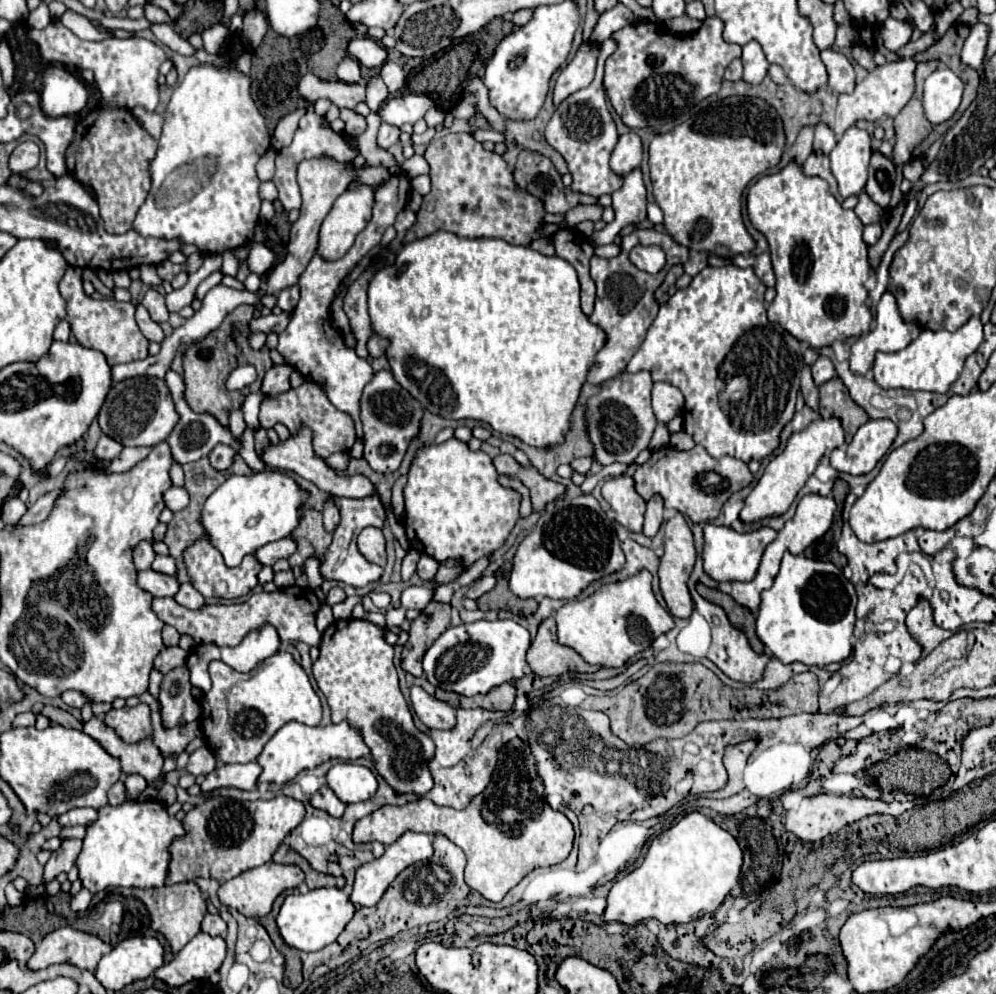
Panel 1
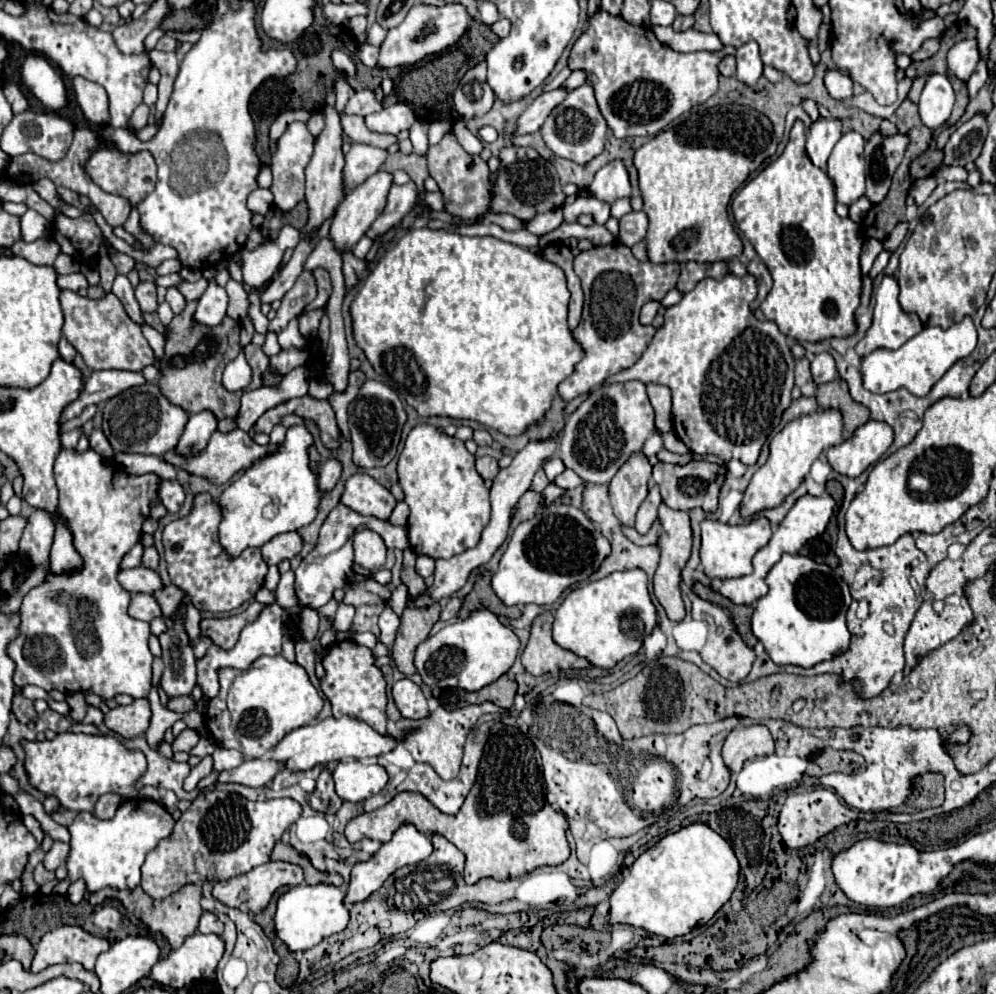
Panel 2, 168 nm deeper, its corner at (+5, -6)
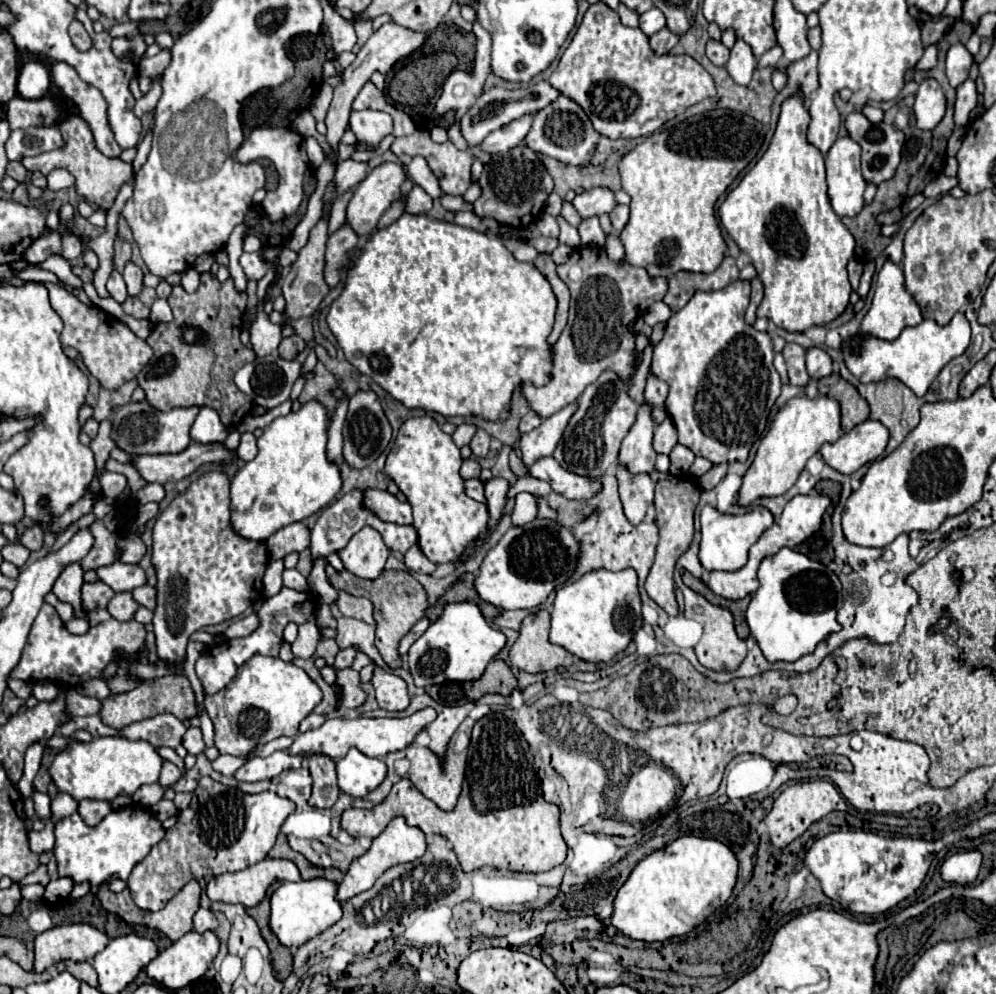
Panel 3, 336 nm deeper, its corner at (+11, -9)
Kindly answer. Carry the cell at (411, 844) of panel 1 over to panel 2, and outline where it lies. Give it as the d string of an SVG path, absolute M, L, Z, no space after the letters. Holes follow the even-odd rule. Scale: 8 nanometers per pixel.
M402 824L390 842L384 842L380 846L380 850L366 862L358 862L352 868L352 878L348 884L348 894L344 898L344 904L354 904L354 902L362 902L366 900L372 892L376 892L390 874L394 874L398 868L406 866L406 864L416 864L422 862L424 858L428 858L432 852L432 842L428 840L426 834L422 834L418 828L414 828L412 824Z

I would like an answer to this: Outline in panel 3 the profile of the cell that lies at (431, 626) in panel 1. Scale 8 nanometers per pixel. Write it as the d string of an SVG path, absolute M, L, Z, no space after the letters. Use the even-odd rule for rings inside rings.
M326 565L328 581L350 595L368 597L374 603L374 619L376 619L376 647L390 669L402 667L402 657L398 653L398 645L402 637L424 617L428 609L428 597L424 587L408 573L408 571L382 571L378 579L360 579L350 571L336 571L332 565Z

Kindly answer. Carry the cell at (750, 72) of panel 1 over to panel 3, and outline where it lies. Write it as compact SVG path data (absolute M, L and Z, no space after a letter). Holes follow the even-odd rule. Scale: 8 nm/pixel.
M738 39L730 51L730 61L726 63L726 71L738 85L748 85L752 81L754 69L756 69L756 59L752 55L750 45Z

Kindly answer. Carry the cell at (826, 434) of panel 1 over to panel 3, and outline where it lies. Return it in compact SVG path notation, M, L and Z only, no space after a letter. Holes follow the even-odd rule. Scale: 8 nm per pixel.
M796 397L796 399L788 401L786 407L776 413L770 431L762 439L752 465L744 475L738 505L748 507L760 497L784 495L796 483L798 475L804 471L806 461L814 453L818 453L818 449L824 443L834 443L840 435L842 435L840 405L836 399L830 399L830 397L816 397L816 399Z

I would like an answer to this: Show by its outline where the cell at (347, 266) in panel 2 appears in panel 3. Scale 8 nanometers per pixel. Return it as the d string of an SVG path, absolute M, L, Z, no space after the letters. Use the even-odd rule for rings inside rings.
M346 223L328 237L324 279L330 289L334 289L338 285L338 281L344 273L344 263L348 263L348 259L352 259L352 247L356 247L356 243L358 243L358 237Z

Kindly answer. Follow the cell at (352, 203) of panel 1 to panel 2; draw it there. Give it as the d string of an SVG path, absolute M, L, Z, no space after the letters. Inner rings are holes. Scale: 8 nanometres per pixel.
M376 172L370 178L366 178L364 184L360 184L354 192L346 194L344 200L338 204L334 218L332 218L332 228L330 228L330 238L336 242L336 248L354 248L356 242L368 232L372 222L382 214L386 206L386 196L392 186L392 174L390 172Z

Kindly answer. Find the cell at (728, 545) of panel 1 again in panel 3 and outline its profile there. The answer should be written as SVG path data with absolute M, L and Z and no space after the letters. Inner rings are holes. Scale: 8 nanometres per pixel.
M706 505L700 513L702 541L700 541L700 563L706 571L738 571L748 561L748 549L758 537L772 525L772 515L764 507L754 507L744 515L724 515L714 507Z

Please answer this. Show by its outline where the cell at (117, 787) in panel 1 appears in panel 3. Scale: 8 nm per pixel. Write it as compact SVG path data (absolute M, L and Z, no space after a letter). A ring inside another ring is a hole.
M82 799L78 803L78 813L84 819L84 823L88 823L90 827L96 827L96 823L100 819L104 819L104 815L108 815L108 811L112 811L112 805L108 801L94 801L94 799Z

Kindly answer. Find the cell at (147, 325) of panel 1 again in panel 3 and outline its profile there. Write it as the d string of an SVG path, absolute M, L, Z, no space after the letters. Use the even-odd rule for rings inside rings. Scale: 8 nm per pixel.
M112 271L110 279L108 279L108 283L106 283L106 289L108 289L110 297L114 297L118 303L124 303L126 297L128 297L128 293L126 293L126 283L124 283L124 279L122 279L122 275L120 275L118 271Z

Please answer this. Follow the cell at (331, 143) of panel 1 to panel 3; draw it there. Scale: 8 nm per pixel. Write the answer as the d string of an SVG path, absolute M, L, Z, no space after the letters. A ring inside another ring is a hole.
M288 127L254 129L250 133L250 137L242 143L242 147L238 149L236 155L238 155L238 161L268 157L274 163L274 167L278 171L278 187L274 191L268 191L266 199L262 201L262 209L272 221L278 221L278 219L284 219L284 217L296 213L296 209L302 201L304 173L308 169L308 155L306 155L306 147L304 147L304 137L300 133L296 133L294 129L288 129Z

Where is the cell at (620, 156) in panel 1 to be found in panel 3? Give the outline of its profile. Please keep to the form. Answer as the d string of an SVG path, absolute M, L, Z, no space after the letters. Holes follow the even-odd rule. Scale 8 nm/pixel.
M594 187L592 191L584 191L582 195L576 195L572 205L582 217L592 217L592 215L610 213L618 203L608 187Z

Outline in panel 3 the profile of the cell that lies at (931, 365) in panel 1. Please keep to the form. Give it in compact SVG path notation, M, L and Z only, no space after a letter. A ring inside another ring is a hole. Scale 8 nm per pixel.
M956 313L946 327L940 327L932 319L924 319L916 327L906 327L900 337L892 343L882 339L872 339L864 335L856 335L850 341L844 341L842 353L848 371L860 383L878 383L888 377L902 381L916 397L922 397L930 383L938 377L948 361L960 357L970 345L970 325L962 313Z

